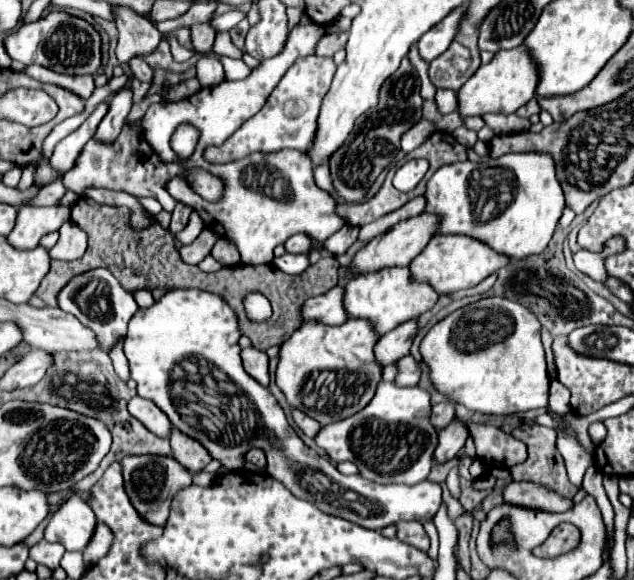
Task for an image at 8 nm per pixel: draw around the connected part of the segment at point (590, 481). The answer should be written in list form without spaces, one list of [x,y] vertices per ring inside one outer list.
[[[594,465],[586,469],[582,487],[586,489],[588,495],[594,495],[594,497],[596,497],[596,503],[598,503],[598,507],[600,507],[600,511],[602,511],[602,517],[604,517],[604,523],[606,523],[606,545],[604,545],[604,551],[602,551],[602,561],[606,563],[606,561],[608,561],[608,551],[610,551],[608,541],[610,541],[610,537],[612,537],[612,533],[614,533],[614,511],[612,511],[612,505],[610,505],[610,501],[608,501],[606,491],[604,491],[602,475],[600,475],[600,471],[596,471]]]

